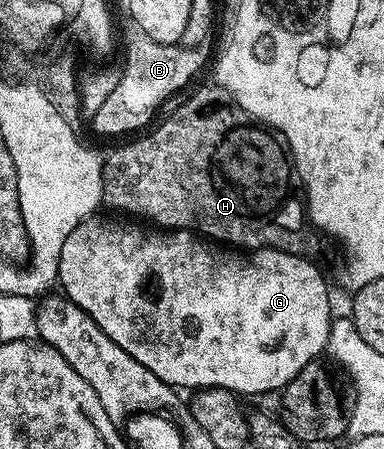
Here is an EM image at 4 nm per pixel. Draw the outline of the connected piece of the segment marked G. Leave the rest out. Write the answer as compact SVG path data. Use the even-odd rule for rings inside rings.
M93 215L82 222L78 227L74 227L74 231L66 239L66 243L62 243L62 255L58 263L58 285L63 296L69 301L73 301L78 307L82 307L82 311L86 311L86 315L90 315L90 319L94 319L94 323L98 323L98 327L102 327L102 331L106 331L106 335L110 335L110 339L114 339L114 343L118 343L118 347L122 347L122 351L126 351L126 355L130 355L134 359L138 359L138 363L142 363L142 367L146 367L150 371L154 371L154 375L158 375L158 379L162 379L167 385L179 387L181 390L195 391L198 389L229 389L237 395L245 395L244 393L272 393L283 390L284 386L298 375L300 371L310 362L317 360L328 348L328 336L330 335L330 327L334 320L334 312L332 313L332 301L328 298L328 285L324 282L324 277L320 274L320 269L312 261L307 261L304 255L300 253L284 253L280 249L253 249L251 251L233 251L228 247L221 247L216 243L209 243L207 240L201 239L197 234L186 230L178 229L175 231L165 231L159 227L145 227L140 223L133 223L128 219L120 219L124 221L111 221L108 217L100 217L101 215Z

